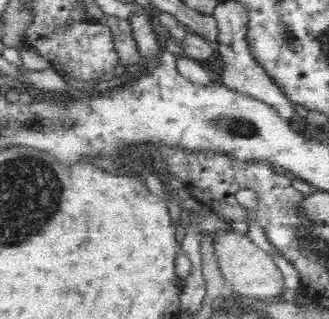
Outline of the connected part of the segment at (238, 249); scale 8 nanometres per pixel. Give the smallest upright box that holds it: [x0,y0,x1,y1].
[210,230,286,301]

